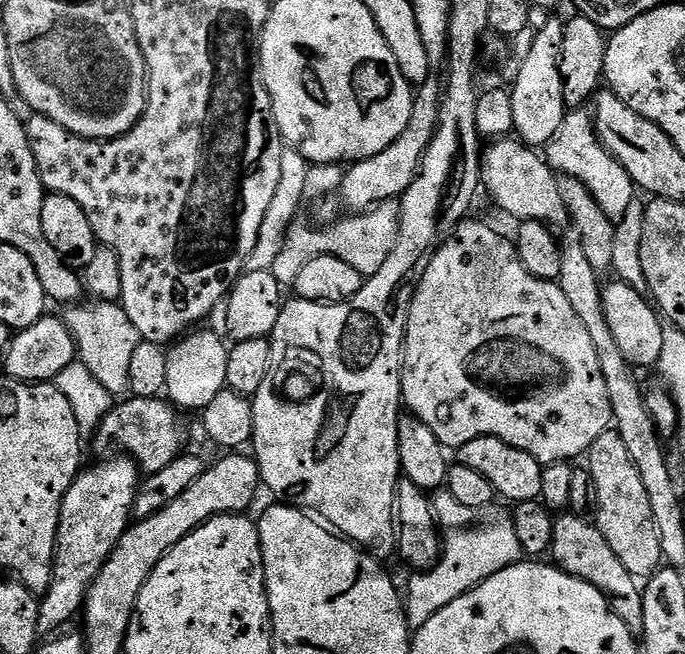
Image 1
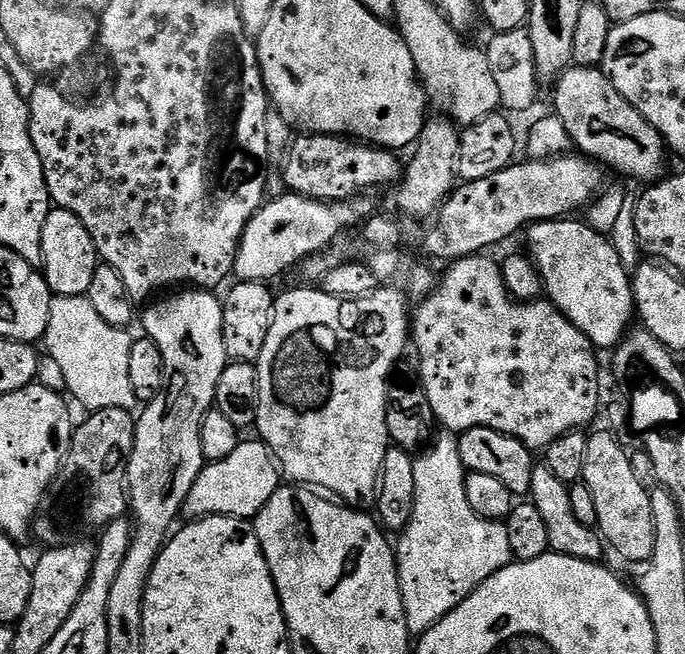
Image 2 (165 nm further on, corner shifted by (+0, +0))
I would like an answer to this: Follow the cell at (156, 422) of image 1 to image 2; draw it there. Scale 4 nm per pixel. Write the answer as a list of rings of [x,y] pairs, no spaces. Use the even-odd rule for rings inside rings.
[[[120,408],[98,409],[88,417],[81,428],[79,425],[73,431],[68,457],[36,513],[34,536],[44,543],[45,549],[79,541],[87,537],[87,532],[99,533],[130,508],[126,477],[136,437],[133,413]]]

